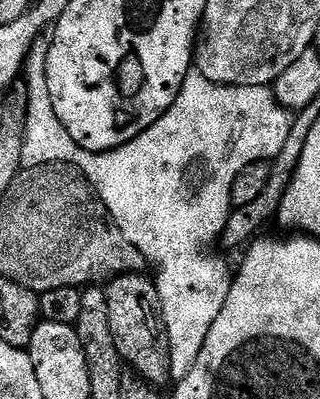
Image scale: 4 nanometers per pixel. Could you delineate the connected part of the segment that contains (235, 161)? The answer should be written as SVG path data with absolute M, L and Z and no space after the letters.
M38 40L29 49L29 56L26 58L23 67L23 85L27 92L27 116L25 117L25 139L23 140L21 165L22 167L27 167L42 166L45 162L70 162L71 165L78 166L88 176L89 182L97 190L97 195L100 196L103 204L111 212L119 232L123 232L123 236L127 236L127 240L131 240L131 244L135 244L139 248L139 252L150 267L157 266L157 274L155 273L156 281L161 284L173 282L173 290L167 290L167 288L159 289L159 300L161 301L161 315L165 321L165 331L169 337L169 377L173 380L185 378L187 372L191 372L191 368L195 368L195 360L199 360L199 352L203 352L203 344L207 340L207 332L211 332L211 324L215 324L219 312L223 312L223 304L227 304L227 296L231 292L234 275L232 273L228 274L225 270L217 270L220 268L221 262L215 255L208 254L208 250L209 245L216 238L218 241L225 233L225 225L233 206L231 188L235 184L235 176L239 176L239 172L243 172L243 168L247 168L247 164L258 160L277 158L280 150L283 148L283 144L287 141L287 136L291 132L293 118L290 111L286 110L277 101L276 94L273 93L269 86L224 86L218 82L207 80L207 76L203 76L196 68L193 68L190 69L189 75L183 80L183 88L179 92L179 96L175 96L175 104L171 104L169 111L159 120L155 120L155 124L151 124L151 128L147 128L142 134L135 136L135 140L123 144L117 150L106 150L103 154L92 154L90 150L84 150L82 146L77 146L75 140L71 140L71 136L67 136L67 128L63 128L63 124L59 124L59 120L55 116L55 108L51 108L51 92L47 92L48 55L48 45L44 41Z

